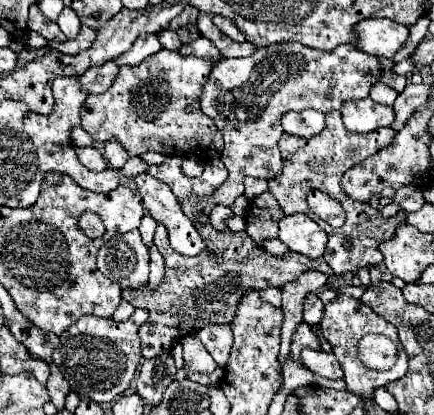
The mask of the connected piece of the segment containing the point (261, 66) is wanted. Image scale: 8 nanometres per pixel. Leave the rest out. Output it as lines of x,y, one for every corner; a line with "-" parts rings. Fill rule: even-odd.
280,42
258,48
248,58
220,60
200,96
200,108
214,118
224,134
221,160
228,168
228,180
220,186
212,200
214,204
232,206
244,194
244,178
274,178
280,168
278,140
282,136
280,118
288,110
314,108
318,112
340,110
346,100
366,98
368,90
380,80
378,58
356,50
354,44
340,44
332,52
312,50
298,42

